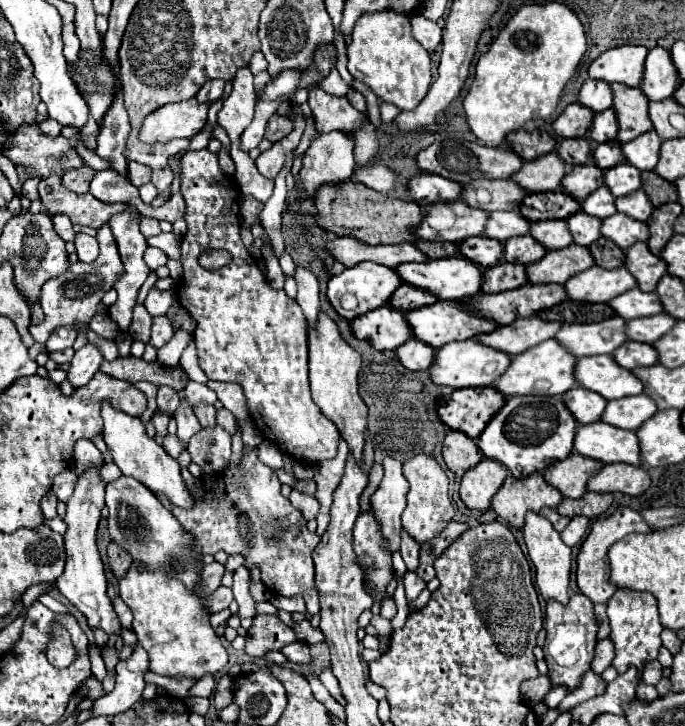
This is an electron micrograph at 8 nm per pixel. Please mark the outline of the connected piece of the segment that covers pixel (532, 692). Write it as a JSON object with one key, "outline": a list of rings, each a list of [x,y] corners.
{"outline":[[[540,675],[540,677],[534,677],[534,679],[526,679],[522,685],[520,685],[520,693],[526,701],[526,705],[534,707],[536,703],[540,703],[544,699],[544,695],[550,691],[550,681],[548,681],[548,675]]]}

